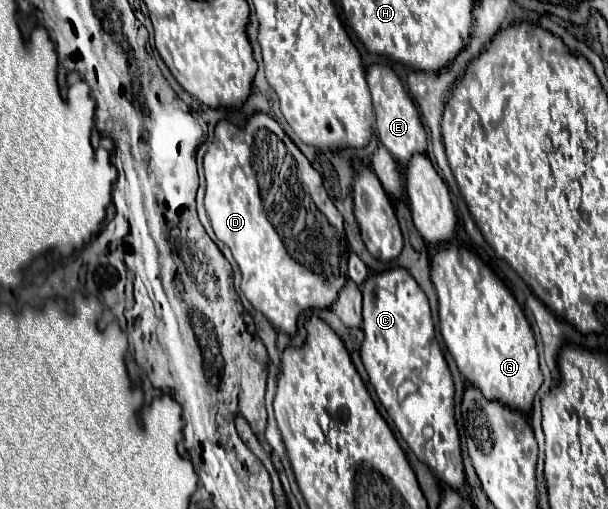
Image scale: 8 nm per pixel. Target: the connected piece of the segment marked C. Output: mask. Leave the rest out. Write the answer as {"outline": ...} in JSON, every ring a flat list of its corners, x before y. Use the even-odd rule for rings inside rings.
{"outline":[[402,267,370,275,362,285,362,295,362,329,366,337,360,355,380,403,416,457,426,463,440,481,460,489,464,485,464,467,460,457,460,436,454,423,454,383,434,335,428,297],[406,379,416,383,416,391,400,399,398,387],[427,426,433,429,431,439,424,437,423,430]]}

